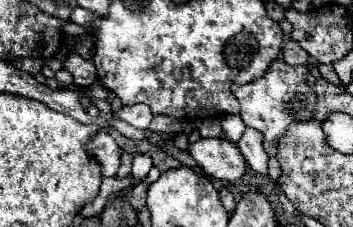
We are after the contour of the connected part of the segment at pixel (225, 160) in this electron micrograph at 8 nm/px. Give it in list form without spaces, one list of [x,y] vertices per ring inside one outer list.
[[[198,139],[188,147],[192,157],[198,165],[206,171],[206,175],[224,179],[224,181],[238,181],[244,177],[248,165],[242,153],[236,149],[234,143],[226,139]]]

